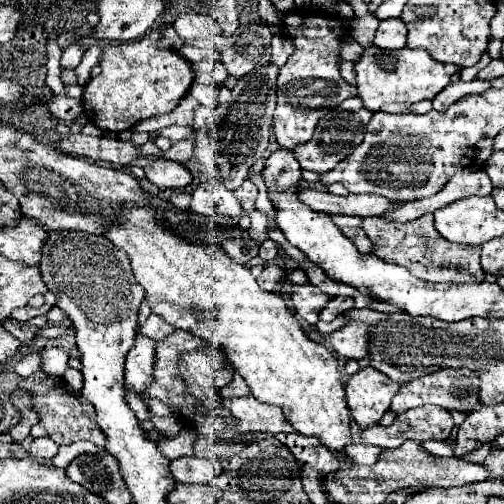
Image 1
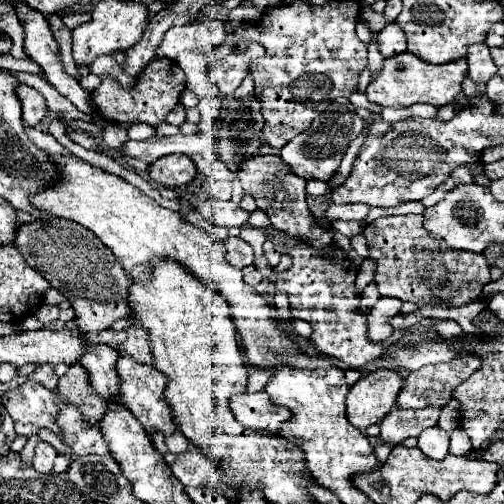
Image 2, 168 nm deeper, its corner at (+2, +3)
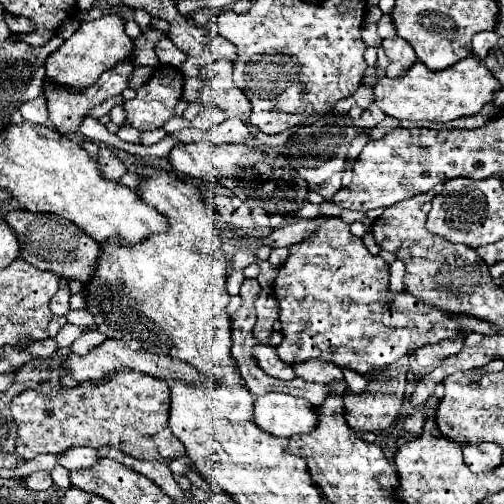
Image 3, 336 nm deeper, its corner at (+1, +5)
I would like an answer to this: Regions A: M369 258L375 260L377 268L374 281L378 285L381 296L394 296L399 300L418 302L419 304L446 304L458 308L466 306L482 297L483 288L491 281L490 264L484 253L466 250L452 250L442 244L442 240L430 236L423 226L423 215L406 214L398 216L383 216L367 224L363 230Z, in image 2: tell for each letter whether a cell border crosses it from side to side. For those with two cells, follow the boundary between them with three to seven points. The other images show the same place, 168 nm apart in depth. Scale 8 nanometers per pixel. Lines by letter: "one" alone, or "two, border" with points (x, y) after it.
A: one

